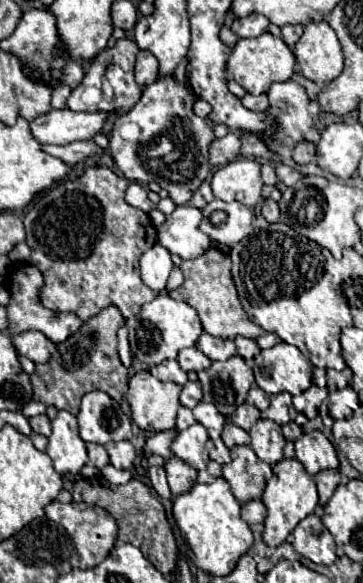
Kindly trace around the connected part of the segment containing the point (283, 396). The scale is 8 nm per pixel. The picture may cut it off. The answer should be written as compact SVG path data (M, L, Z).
M279 393L271 399L271 405L267 407L267 411L261 413L263 419L271 419L279 425L285 425L289 421L293 421L297 415L293 403L291 403L291 395L289 393Z

